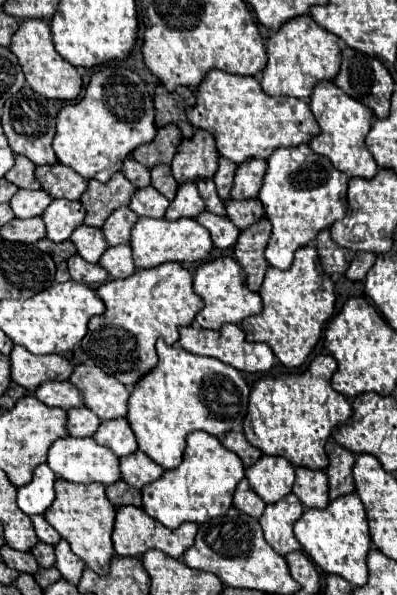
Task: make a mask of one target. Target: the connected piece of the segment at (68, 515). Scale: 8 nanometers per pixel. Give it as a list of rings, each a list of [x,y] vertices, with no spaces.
[[[63,478],[55,480],[55,500],[45,512],[45,520],[71,544],[71,550],[97,574],[107,574],[113,556],[111,530],[115,522],[115,506],[105,496],[105,486],[71,484]]]

